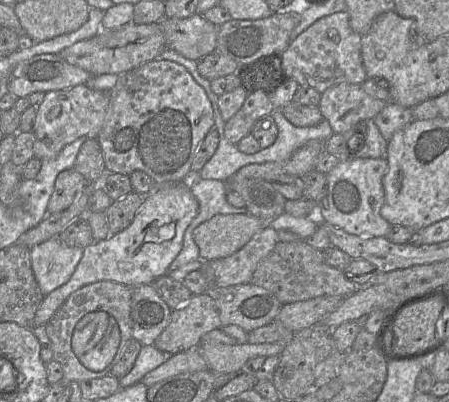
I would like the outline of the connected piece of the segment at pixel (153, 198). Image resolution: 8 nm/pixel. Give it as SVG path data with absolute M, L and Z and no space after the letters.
M188 182L160 186L155 183L155 189L145 196L144 203L126 229L83 249L82 258L69 281L43 297L35 313L34 325L45 325L66 299L85 285L111 280L131 288L153 284L168 274L169 266L182 250L185 231L198 211L198 201Z

